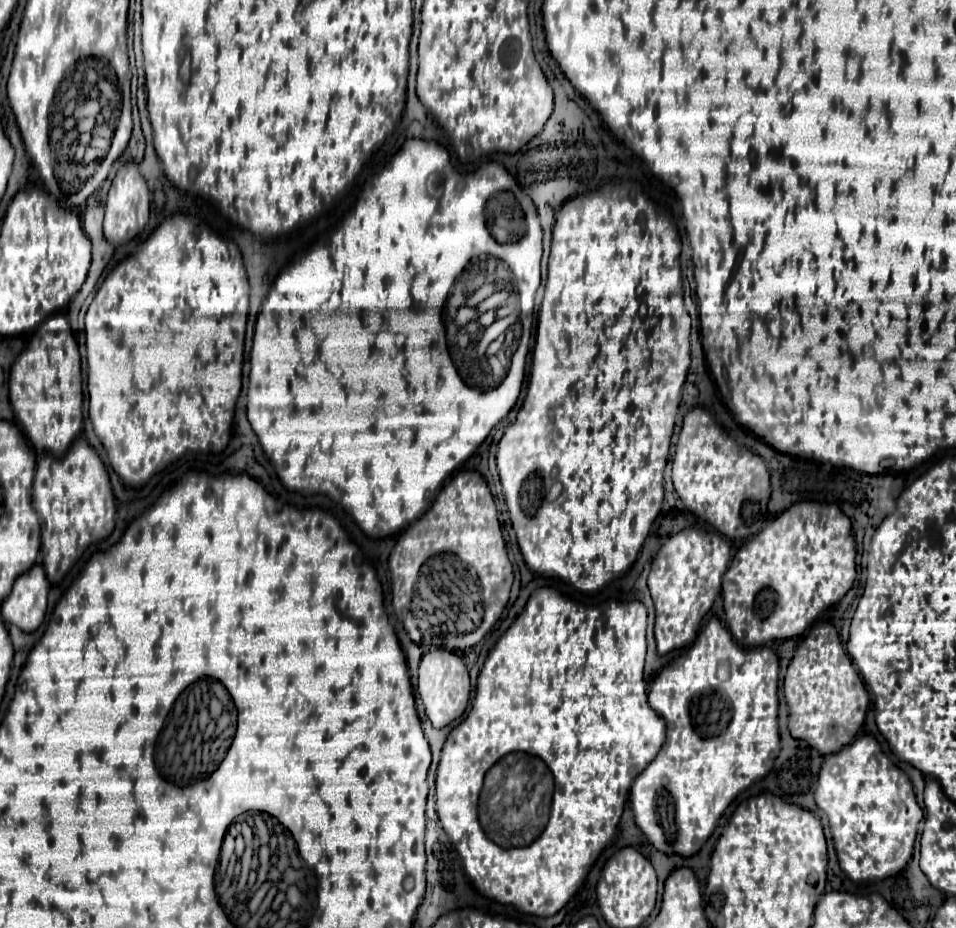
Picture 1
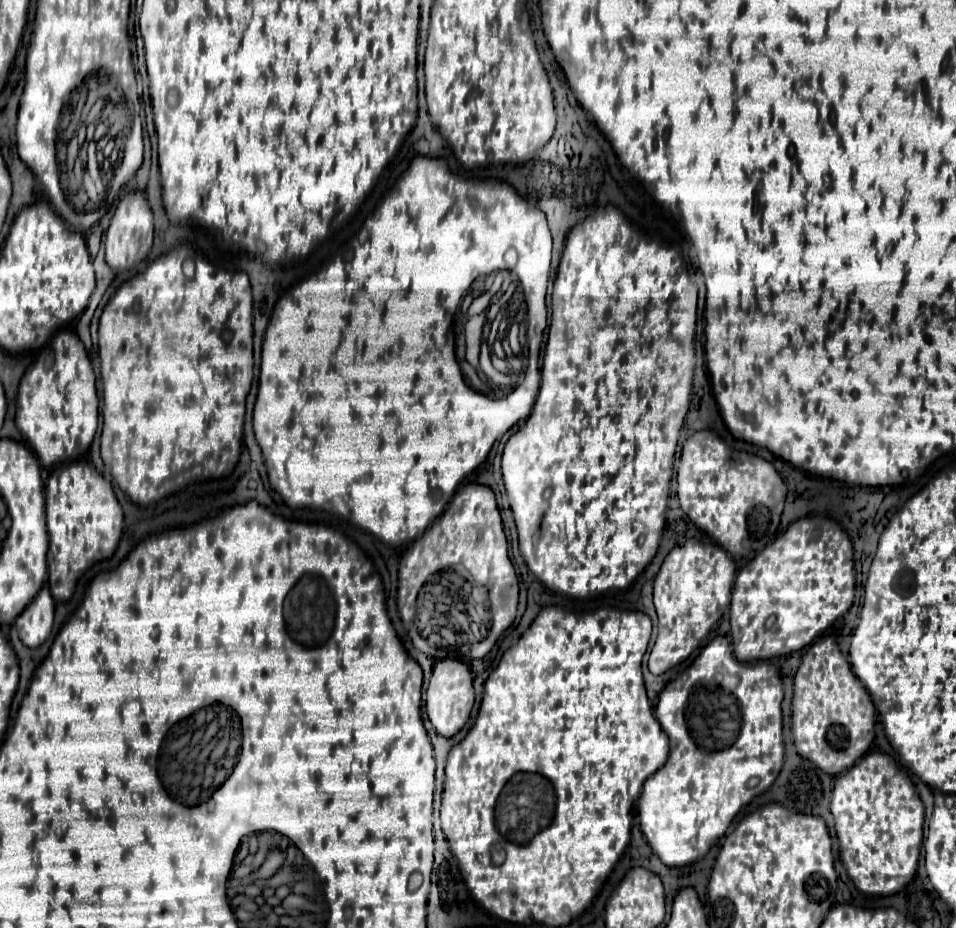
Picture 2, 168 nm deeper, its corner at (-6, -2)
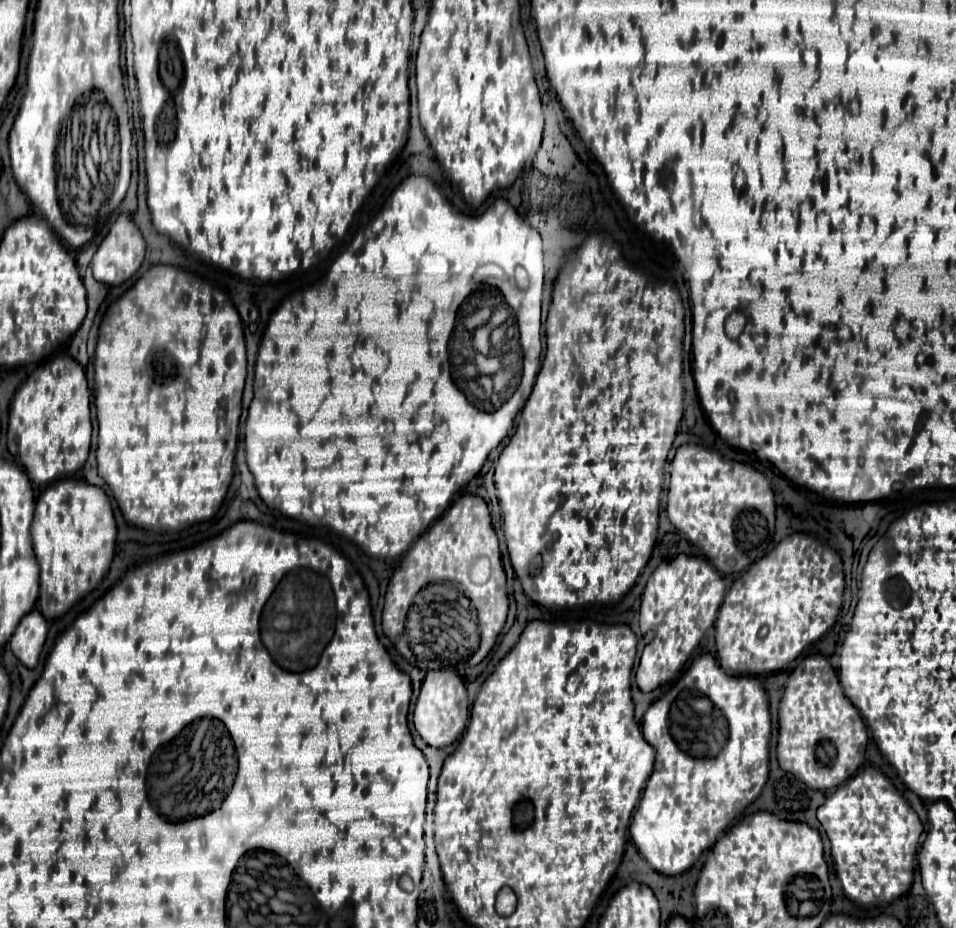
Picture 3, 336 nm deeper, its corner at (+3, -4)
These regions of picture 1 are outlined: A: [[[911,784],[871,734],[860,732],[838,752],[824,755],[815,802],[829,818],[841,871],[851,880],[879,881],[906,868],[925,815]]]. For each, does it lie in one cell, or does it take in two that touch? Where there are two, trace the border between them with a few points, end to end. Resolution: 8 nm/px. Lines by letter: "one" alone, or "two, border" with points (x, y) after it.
A: one

